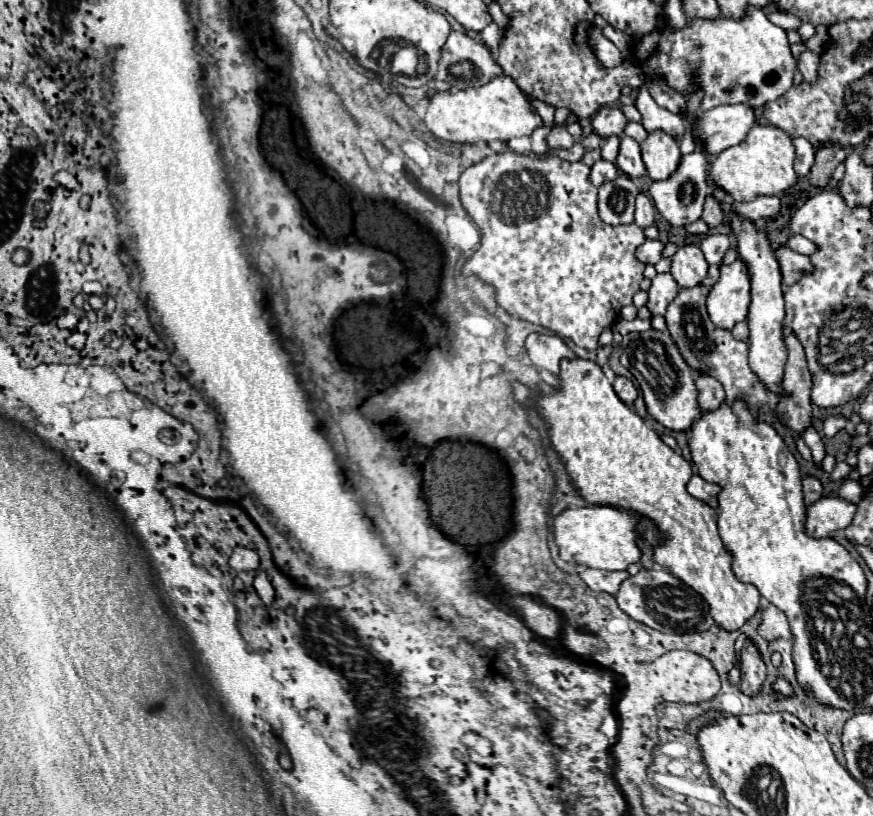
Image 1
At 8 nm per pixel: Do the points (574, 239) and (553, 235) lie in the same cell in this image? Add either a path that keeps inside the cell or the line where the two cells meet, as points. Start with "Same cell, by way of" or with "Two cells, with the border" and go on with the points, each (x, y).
Same cell, by way of (564, 238)

